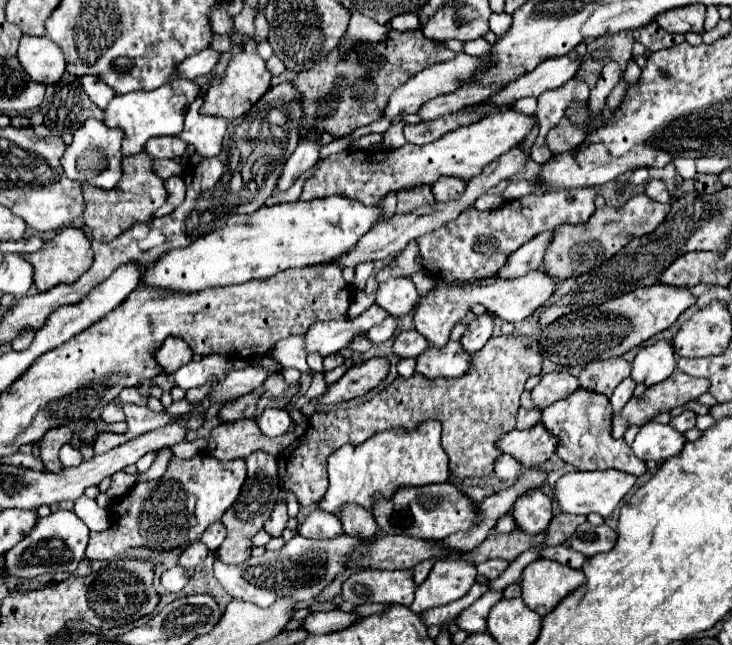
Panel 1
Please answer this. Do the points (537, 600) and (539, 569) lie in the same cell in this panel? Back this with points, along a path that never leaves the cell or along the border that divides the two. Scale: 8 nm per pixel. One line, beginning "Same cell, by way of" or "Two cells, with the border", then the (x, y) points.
Same cell, by way of (548, 585)

